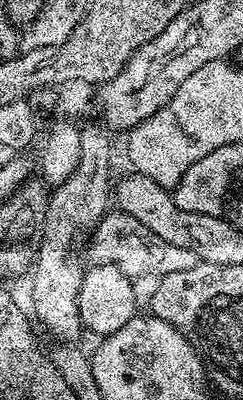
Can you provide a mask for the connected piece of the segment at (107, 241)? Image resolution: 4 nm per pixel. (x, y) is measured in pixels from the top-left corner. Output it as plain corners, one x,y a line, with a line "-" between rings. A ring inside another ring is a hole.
121,210
108,211
95,226
92,235
94,238
90,252
95,258
93,261
101,265
115,265
133,280
150,274
167,276
189,271
201,262
196,252
189,246
176,247
158,236
153,237
151,231
146,230
142,223
-
152,243
155,246
154,252
150,250

